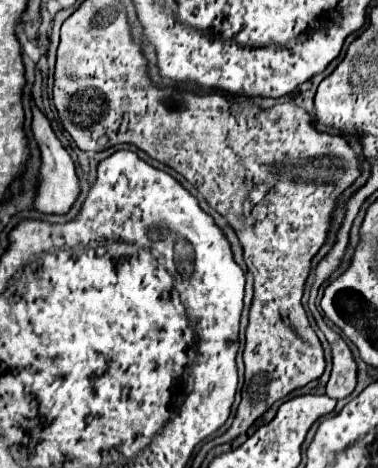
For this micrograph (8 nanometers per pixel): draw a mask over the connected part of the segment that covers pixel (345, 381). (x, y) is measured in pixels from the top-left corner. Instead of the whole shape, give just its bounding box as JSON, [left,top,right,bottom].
[310,302,356,400]

